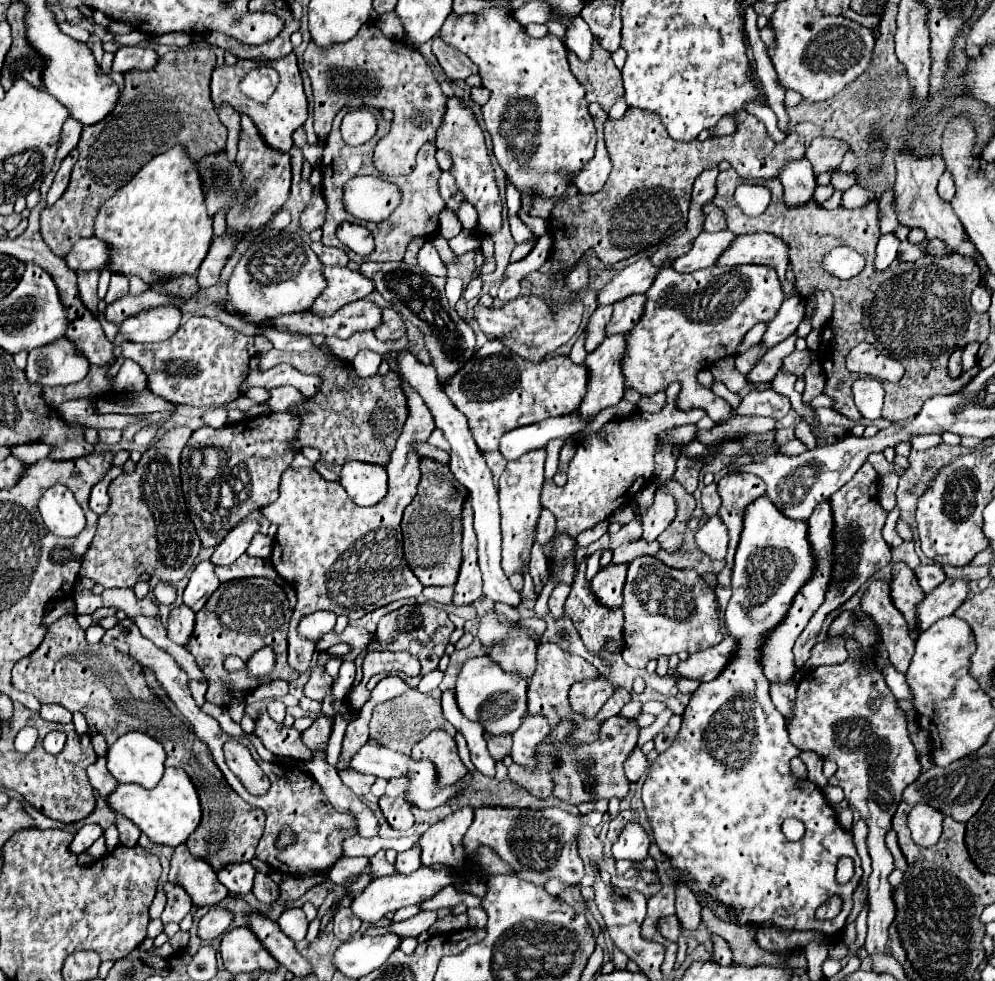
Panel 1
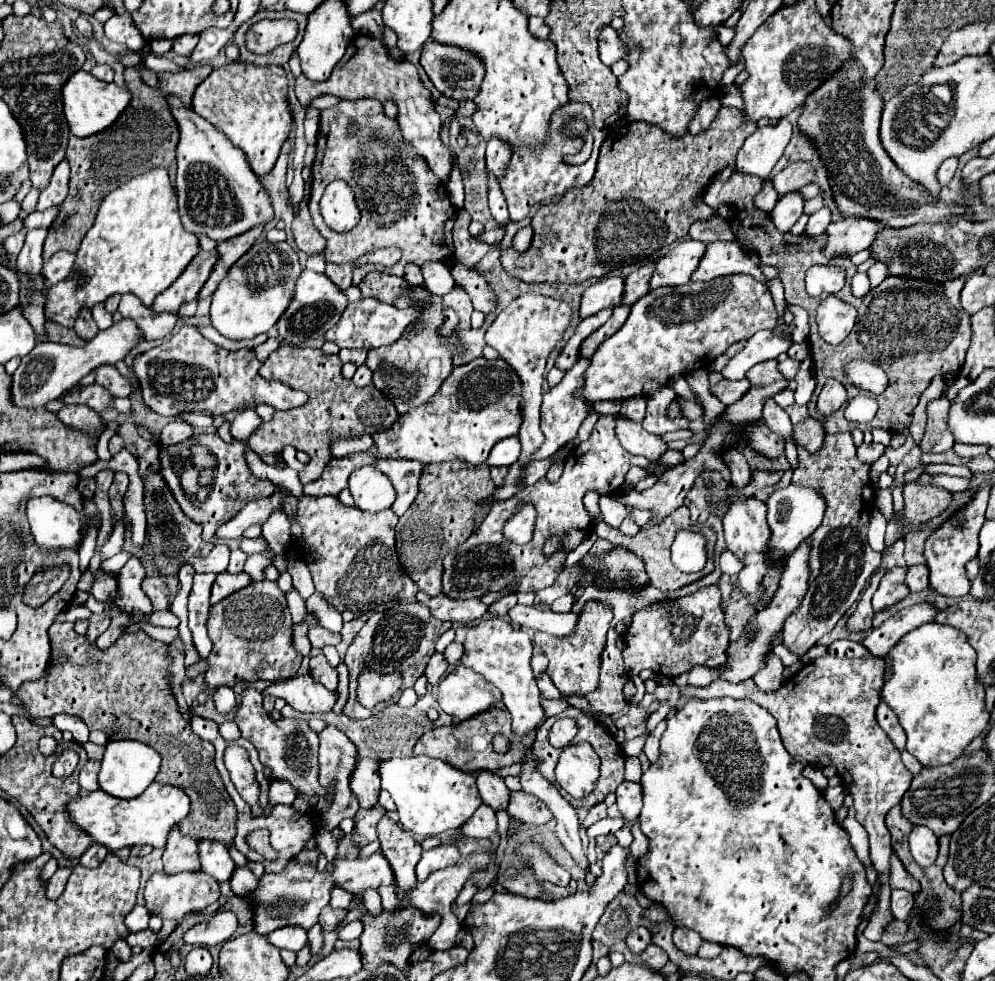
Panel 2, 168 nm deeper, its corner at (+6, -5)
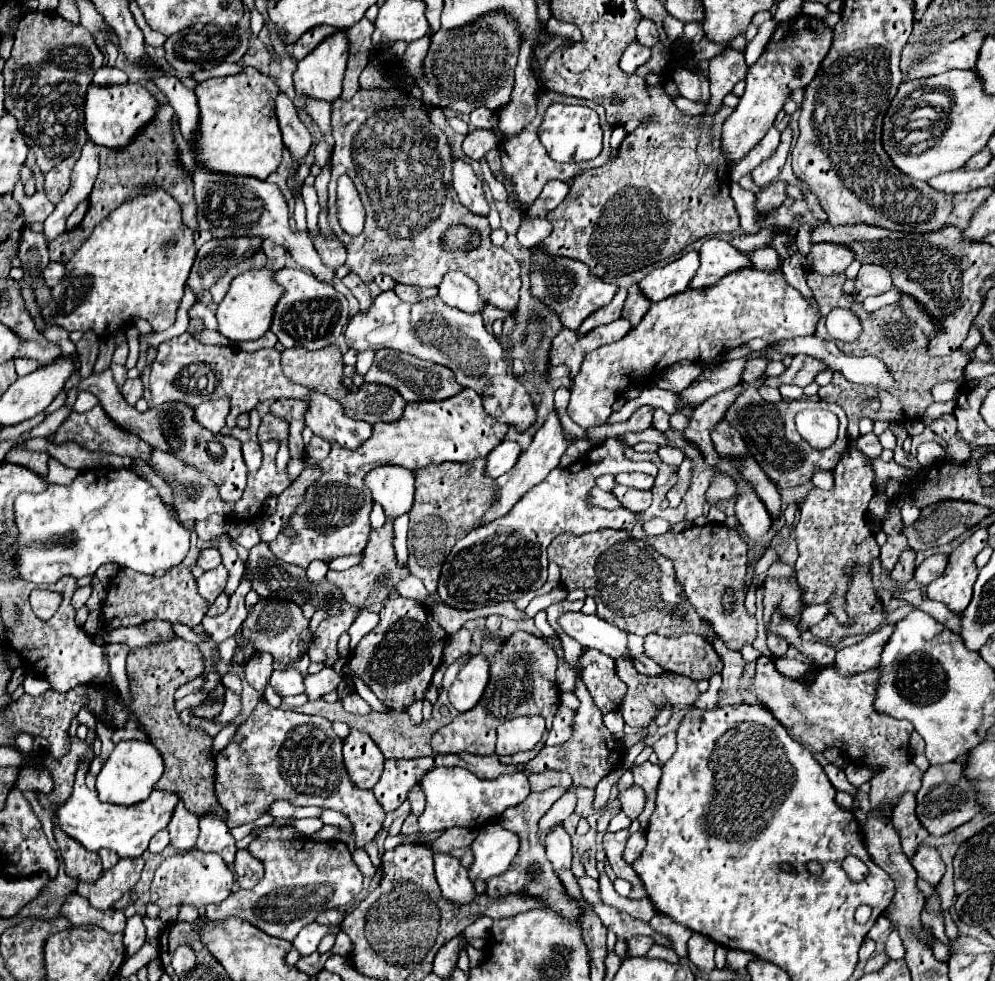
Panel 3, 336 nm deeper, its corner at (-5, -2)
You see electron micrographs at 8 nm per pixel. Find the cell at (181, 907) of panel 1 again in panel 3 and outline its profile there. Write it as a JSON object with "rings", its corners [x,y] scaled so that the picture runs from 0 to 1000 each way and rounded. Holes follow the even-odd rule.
{"rings":[[[192,865],[186,870],[178,870],[160,882],[152,900],[152,918],[162,927],[170,927],[172,923],[202,925],[224,918],[232,910],[232,902],[234,888],[222,874],[218,874],[218,870],[202,870],[200,865]]]}

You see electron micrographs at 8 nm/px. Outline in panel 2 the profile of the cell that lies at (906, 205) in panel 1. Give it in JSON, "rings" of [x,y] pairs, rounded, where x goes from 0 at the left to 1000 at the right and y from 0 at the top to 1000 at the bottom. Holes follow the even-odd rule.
{"rings":[[[850,222],[844,226],[836,226],[832,230],[832,249],[830,259],[832,261],[858,261],[864,255],[870,255],[880,245],[880,234],[890,232],[884,224],[876,222]]]}

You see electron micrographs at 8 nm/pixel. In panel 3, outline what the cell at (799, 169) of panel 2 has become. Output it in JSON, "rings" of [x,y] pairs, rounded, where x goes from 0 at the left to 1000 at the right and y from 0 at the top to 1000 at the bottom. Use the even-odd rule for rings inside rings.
{"rings":[[[779,185],[779,187],[775,187],[771,193],[765,193],[763,197],[761,197],[761,205],[759,205],[759,215],[763,217],[763,219],[769,219],[769,217],[773,217],[773,215],[777,215],[777,213],[781,213],[787,205],[789,205],[789,185]]]}

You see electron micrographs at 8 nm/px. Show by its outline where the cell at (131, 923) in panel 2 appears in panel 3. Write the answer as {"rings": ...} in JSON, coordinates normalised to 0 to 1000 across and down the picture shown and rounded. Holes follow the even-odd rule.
{"rings":[[[134,933],[132,937],[128,937],[128,945],[126,945],[126,973],[128,976],[136,973],[146,961],[146,943],[142,937],[144,937],[142,933]]]}

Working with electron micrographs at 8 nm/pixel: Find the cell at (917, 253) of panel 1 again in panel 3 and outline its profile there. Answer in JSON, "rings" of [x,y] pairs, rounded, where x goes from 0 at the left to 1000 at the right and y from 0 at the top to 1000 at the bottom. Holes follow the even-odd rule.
{"rings":[[[867,270],[859,282],[859,295],[855,301],[859,307],[867,309],[869,303],[885,301],[895,293],[895,280],[891,274],[885,274],[883,270]]]}

